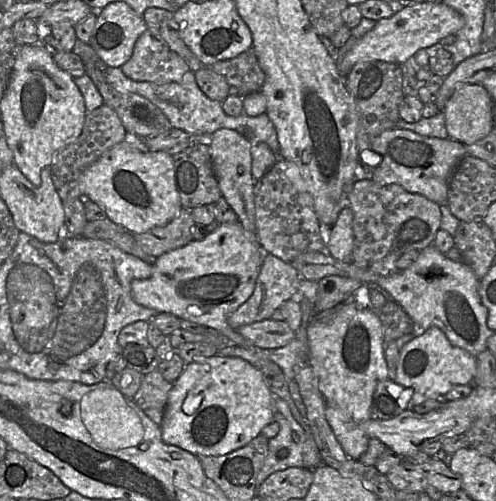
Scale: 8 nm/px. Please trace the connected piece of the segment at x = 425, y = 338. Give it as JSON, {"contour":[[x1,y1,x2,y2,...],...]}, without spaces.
{"contour":[[433,326,414,337,400,350,394,381,412,389,411,408,428,399,443,397,455,386,473,384,476,371,476,356,452,345,443,331]]}

